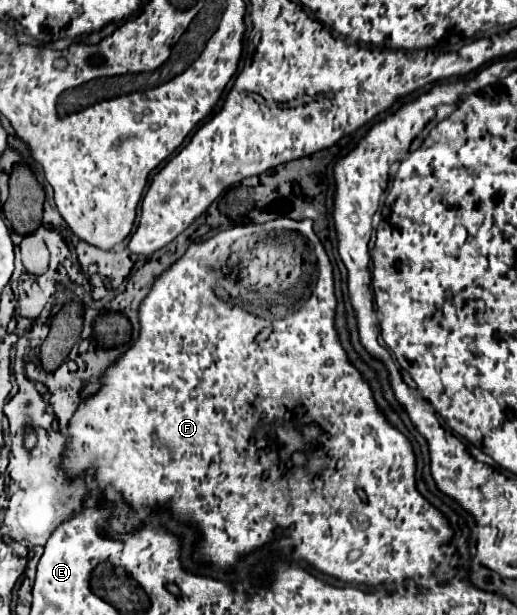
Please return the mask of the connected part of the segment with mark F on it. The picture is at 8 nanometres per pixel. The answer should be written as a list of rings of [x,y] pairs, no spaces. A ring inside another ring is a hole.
[[[277,217],[271,220],[271,225],[275,227],[291,229],[291,233],[303,233],[303,237],[307,237],[307,241],[315,245],[315,267],[319,269],[319,283],[311,285],[311,293],[305,297],[303,305],[295,309],[295,313],[287,313],[287,317],[259,317],[219,297],[219,271],[225,265],[223,261],[231,253],[231,247],[235,245],[235,241],[243,241],[243,229],[239,227],[249,227],[249,225],[265,225],[265,223],[236,225],[228,230],[220,231],[205,243],[192,242],[187,253],[153,283],[149,295],[139,307],[141,333],[139,333],[137,343],[129,347],[127,353],[103,373],[101,377],[103,387],[99,389],[99,393],[83,401],[69,423],[69,429],[67,429],[69,443],[65,449],[63,467],[67,469],[69,477],[79,477],[87,469],[95,467],[97,483],[115,485],[115,489],[119,489],[125,495],[125,499],[133,505],[133,508],[149,512],[149,509],[154,508],[155,503],[169,503],[174,517],[193,523],[201,531],[203,539],[199,543],[195,559],[207,563],[213,569],[221,569],[221,571],[233,569],[239,563],[241,555],[261,545],[267,545],[271,537],[279,535],[279,529],[283,530],[286,525],[286,529],[289,527],[289,530],[293,529],[292,559],[307,559],[321,573],[337,577],[345,583],[377,587],[381,583],[393,583],[397,579],[425,577],[427,571],[431,571],[431,567],[443,557],[443,547],[447,545],[453,531],[447,519],[433,505],[429,505],[415,489],[415,455],[413,455],[411,443],[395,427],[391,427],[391,423],[383,417],[383,413],[375,405],[369,385],[363,381],[359,371],[345,357],[345,351],[335,335],[337,301],[335,301],[335,291],[333,291],[333,269],[319,237],[311,229],[311,223],[295,221],[289,217]]]

